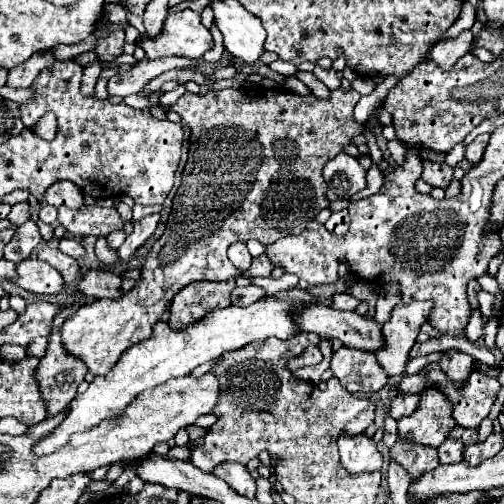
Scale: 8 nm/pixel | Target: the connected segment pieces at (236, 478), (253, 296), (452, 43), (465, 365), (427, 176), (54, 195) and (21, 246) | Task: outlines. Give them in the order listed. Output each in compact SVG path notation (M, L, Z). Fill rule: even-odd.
M225 461L225 463L221 463L219 467L215 467L213 473L215 473L217 477L221 477L223 481L227 481L239 495L255 497L255 479L251 477L251 473L247 471L245 465Z
M249 285L249 287L235 287L231 293L231 305L235 307L247 307L251 303L255 303L257 299L261 299L261 295L265 295L265 291L261 287Z
M463 31L457 39L441 39L439 43L435 43L435 47L431 47L427 59L437 63L443 71L449 71L459 57L471 51L471 41L473 35L469 31Z
M451 349L449 355L439 361L439 367L451 381L455 381L455 387L463 387L463 379L473 373L473 359L461 351Z
M423 161L423 173L421 179L427 181L433 187L447 187L451 177L453 177L453 167L449 167L445 161L435 163L435 161Z
M59 181L53 183L47 189L47 195L43 195L43 199L37 201L39 209L51 205L51 207L59 207L59 205L67 205L67 207L83 207L83 193L79 193L79 187L75 187L75 183L69 181Z
M29 219L15 231L13 239L5 245L5 259L13 263L21 263L21 259L27 259L29 251L33 251L39 245L39 241L41 241L39 227Z

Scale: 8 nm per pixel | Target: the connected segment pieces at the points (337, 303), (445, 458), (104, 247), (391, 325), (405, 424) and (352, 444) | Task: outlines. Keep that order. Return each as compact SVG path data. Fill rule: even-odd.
M337 293L337 295L333 295L333 297L331 297L331 307L353 311L353 309L355 309L353 301L355 301L355 299L353 299L351 295L347 295L347 293Z
M447 439L439 447L439 461L441 463L459 463L459 461L463 461L463 449L465 449L465 443L455 441L455 439Z
M97 237L97 243L95 243L95 255L97 255L97 259L101 261L103 267L117 265L117 261L119 261L117 251L109 247L109 243L107 243L105 237Z
M413 301L411 305L397 303L393 307L391 319L383 325L387 347L383 347L383 351L375 351L375 359L379 359L383 369L387 369L389 377L395 379L403 375L405 363L409 359L409 349L415 345L419 327L429 317L429 309L429 301Z
M427 387L427 391L419 395L419 401L413 415L399 421L399 437L411 437L417 443L439 447L457 425L451 415L451 401L439 387Z
M339 435L339 455L341 455L341 465L351 473L351 475L361 475L361 473L373 473L381 469L381 453L377 451L373 439L367 439L365 435Z

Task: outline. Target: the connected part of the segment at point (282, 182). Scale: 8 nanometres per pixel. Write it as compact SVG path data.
M239 87L239 89L223 89L223 91L209 91L205 95L197 95L197 93L183 93L173 105L171 105L171 111L179 113L179 117L187 123L187 127L191 127L191 137L189 137L189 157L187 157L187 163L185 163L185 169L183 169L183 175L181 175L181 185L175 193L175 199L173 199L173 211L167 219L167 229L165 233L161 235L159 241L155 241L155 245L151 247L147 259L145 259L145 265L143 265L143 271L141 271L141 279L135 283L135 287L125 293L123 297L119 299L99 299L99 301L93 301L91 305L81 305L73 315L69 315L65 319L65 323L61 325L61 339L63 339L63 345L65 345L65 351L77 359L81 359L85 365L87 365L87 371L91 375L105 375L111 371L111 367L119 361L121 353L125 349L129 349L131 345L139 343L139 341L145 341L149 339L151 335L151 329L153 329L153 323L161 319L165 307L169 305L169 301L189 283L193 281L201 281L201 279L207 279L207 281L225 281L225 279L231 279L241 274L241 271L235 268L229 259L227 259L227 249L231 243L237 243L237 241L249 241L249 239L259 239L263 245L269 245L269 243L275 243L277 239L281 237L287 237L287 235L297 235L305 229L305 225L309 221L313 221L317 217L317 213L329 205L327 197L325 197L325 181L321 177L321 169L323 165L333 159L335 155L341 153L341 149L345 145L349 145L351 137L353 135L359 135L363 125L359 125L355 119L353 119L353 107L355 103L359 101L359 93L357 91L343 91L343 89L335 89L331 93L329 99L317 99L315 95L297 95L297 93L289 93L287 89L283 87L277 87L277 89L265 89L265 87Z

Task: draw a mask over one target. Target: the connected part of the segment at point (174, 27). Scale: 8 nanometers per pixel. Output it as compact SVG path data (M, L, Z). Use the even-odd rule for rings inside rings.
M185 9L175 15L167 15L163 33L155 39L143 37L141 47L149 59L165 57L189 57L199 59L205 51L213 49L211 31L201 23L201 15Z

